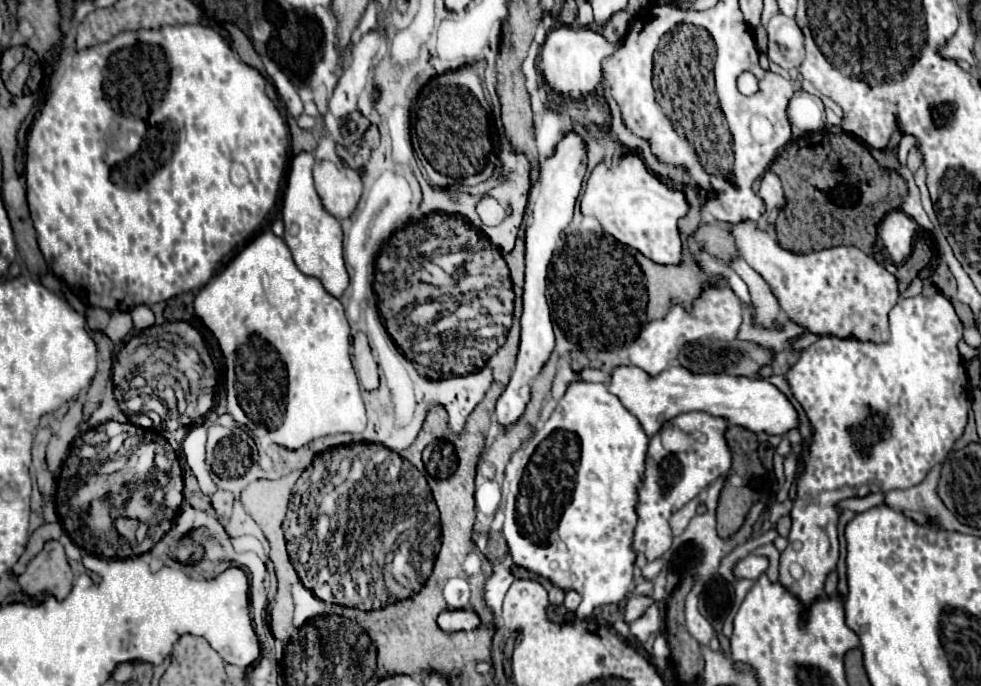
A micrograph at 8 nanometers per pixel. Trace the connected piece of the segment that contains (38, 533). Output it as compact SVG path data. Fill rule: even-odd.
M47 524L47 526L37 528L37 530L29 536L29 542L27 542L27 548L25 548L23 556L21 556L19 562L13 566L13 576L19 576L19 574L25 570L27 562L29 562L31 558L35 558L35 554L39 554L39 550L43 550L43 544L45 544L47 540L55 538L57 534L61 534L59 524Z

